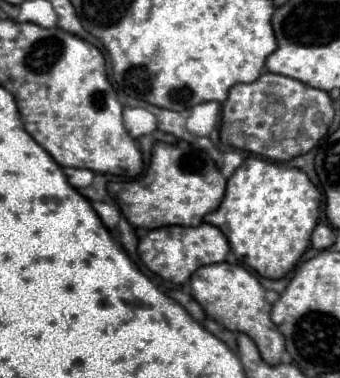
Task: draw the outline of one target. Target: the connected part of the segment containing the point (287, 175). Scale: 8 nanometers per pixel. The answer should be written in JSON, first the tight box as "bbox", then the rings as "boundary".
{"bbox":[204,156,322,280],"boundary":[[[250,156],[242,162],[242,166],[228,180],[226,196],[224,196],[220,208],[206,214],[204,222],[212,224],[224,232],[224,236],[230,242],[232,252],[236,254],[236,258],[242,264],[256,270],[264,278],[278,280],[278,278],[284,278],[298,264],[298,260],[310,246],[310,236],[312,236],[312,232],[318,224],[318,216],[320,216],[320,200],[322,200],[320,190],[298,168],[286,168],[286,166],[278,166],[278,164],[262,160],[262,158]]]}

